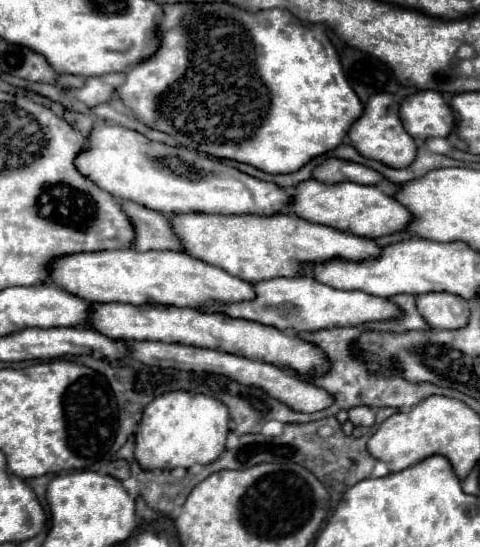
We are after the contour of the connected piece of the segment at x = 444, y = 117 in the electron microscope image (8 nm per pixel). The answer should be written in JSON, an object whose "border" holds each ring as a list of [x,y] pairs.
{"border":[[[419,91],[407,97],[401,103],[401,121],[417,143],[429,137],[447,137],[455,127],[451,107],[439,91]]]}

